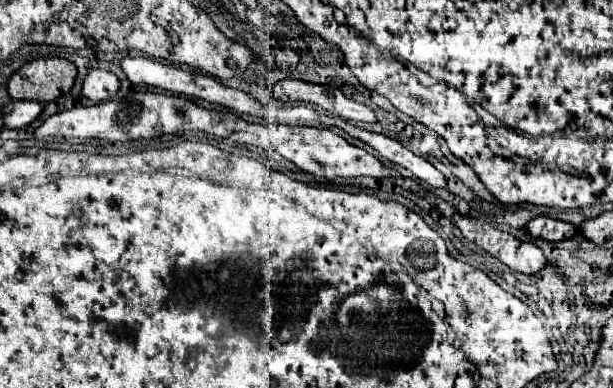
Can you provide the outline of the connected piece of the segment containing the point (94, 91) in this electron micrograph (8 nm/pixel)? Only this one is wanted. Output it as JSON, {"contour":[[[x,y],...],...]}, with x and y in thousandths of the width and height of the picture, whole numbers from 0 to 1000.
{"contour":[[[150,178],[134,219],[134,240],[150,255],[153,265],[160,260],[173,260],[183,255],[189,245],[189,235],[196,229],[196,209],[186,188],[170,183],[170,178]]]}

